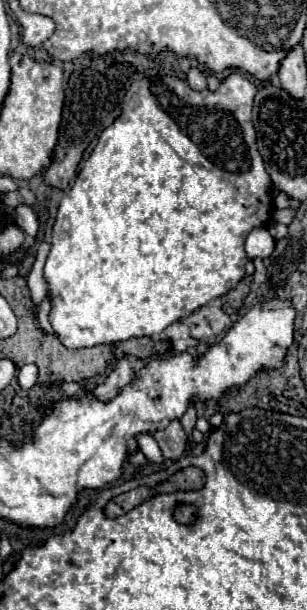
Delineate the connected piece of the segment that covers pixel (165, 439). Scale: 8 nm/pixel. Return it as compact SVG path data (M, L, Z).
M172 421L164 431L154 433L154 439L158 441L164 457L172 459L172 461L180 459L186 451L186 445L188 445L188 437L178 421Z

